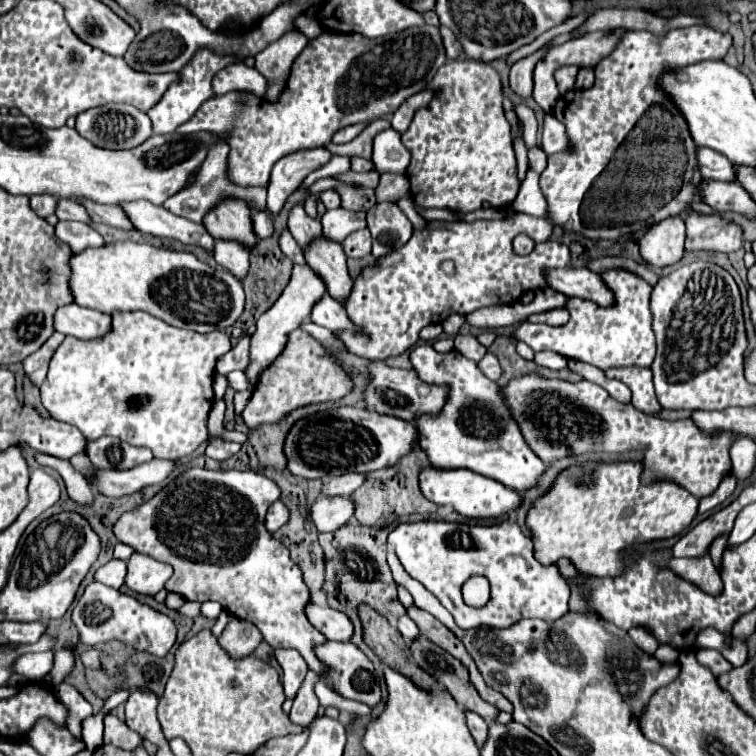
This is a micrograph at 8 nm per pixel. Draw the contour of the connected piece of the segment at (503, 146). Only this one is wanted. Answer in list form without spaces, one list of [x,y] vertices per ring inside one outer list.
[[[458,58],[458,60],[448,60],[438,72],[436,78],[432,78],[432,82],[426,86],[426,90],[432,90],[434,96],[430,100],[428,106],[418,108],[410,128],[406,130],[406,134],[402,136],[402,144],[410,150],[412,154],[412,162],[406,170],[408,182],[410,182],[410,194],[412,200],[422,206],[422,208],[446,208],[446,210],[464,210],[472,212],[478,210],[482,204],[490,204],[492,208],[506,208],[510,202],[514,202],[518,188],[520,188],[520,180],[516,178],[516,158],[514,158],[514,148],[512,148],[512,138],[510,138],[510,122],[504,116],[504,108],[502,108],[502,84],[500,84],[500,76],[498,72],[488,64],[488,62],[480,62],[480,60],[470,60],[470,58]]]

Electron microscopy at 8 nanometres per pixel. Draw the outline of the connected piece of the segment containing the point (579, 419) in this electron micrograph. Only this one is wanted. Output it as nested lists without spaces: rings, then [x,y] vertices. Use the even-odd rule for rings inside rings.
[[[530,374],[512,380],[504,388],[504,396],[514,418],[520,422],[524,440],[546,464],[568,454],[620,454],[626,450],[644,450],[644,482],[668,478],[684,486],[696,498],[710,496],[718,488],[720,480],[730,472],[728,450],[734,442],[732,434],[720,432],[708,436],[700,432],[690,418],[668,422],[648,416],[632,404],[614,400],[604,392],[604,388],[588,380],[572,384]]]

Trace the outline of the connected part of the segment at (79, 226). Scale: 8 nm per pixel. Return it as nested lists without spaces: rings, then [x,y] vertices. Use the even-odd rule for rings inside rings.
[[[58,222],[56,238],[66,242],[74,254],[82,252],[86,248],[104,246],[102,236],[90,224],[84,224],[84,222]]]

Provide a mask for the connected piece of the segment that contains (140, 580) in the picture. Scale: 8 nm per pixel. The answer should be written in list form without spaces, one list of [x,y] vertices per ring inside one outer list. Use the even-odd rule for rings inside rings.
[[[132,554],[128,560],[126,586],[144,596],[156,596],[172,576],[172,566],[158,562],[146,554]]]

